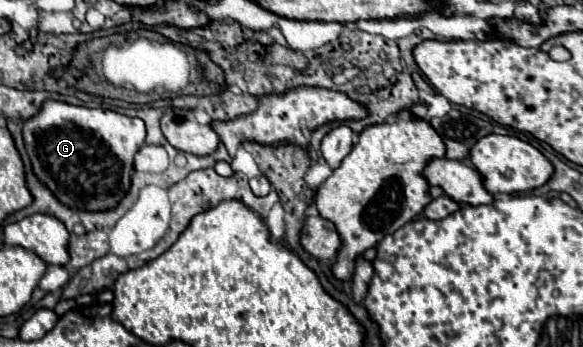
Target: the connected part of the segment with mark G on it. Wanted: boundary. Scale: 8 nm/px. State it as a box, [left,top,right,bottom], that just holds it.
[22,99,146,211]

